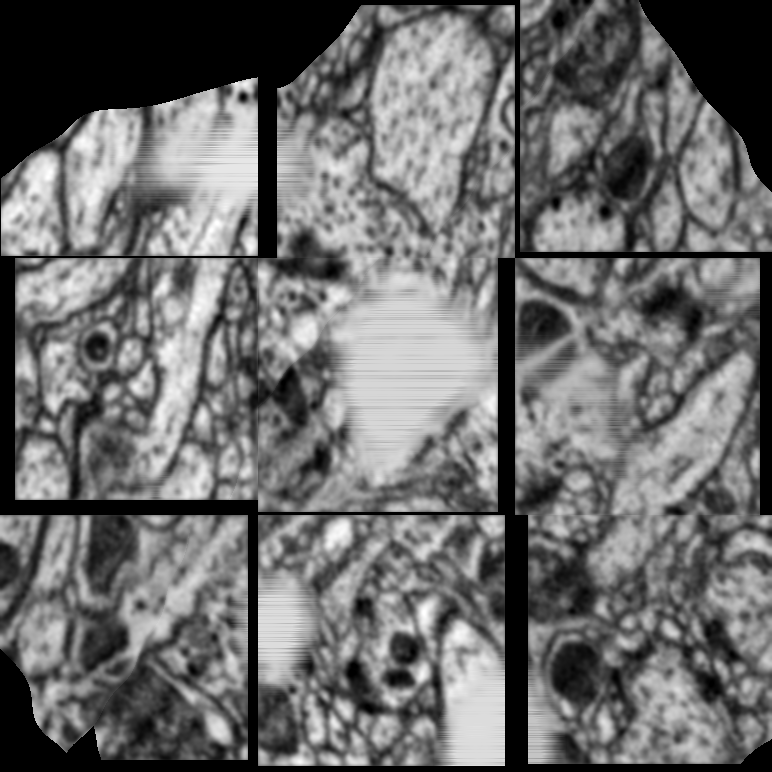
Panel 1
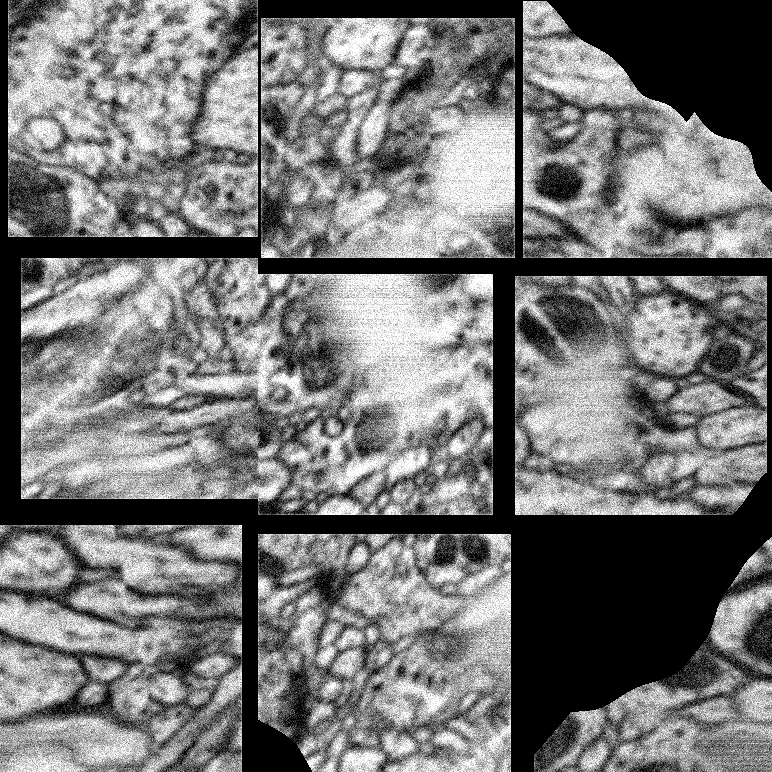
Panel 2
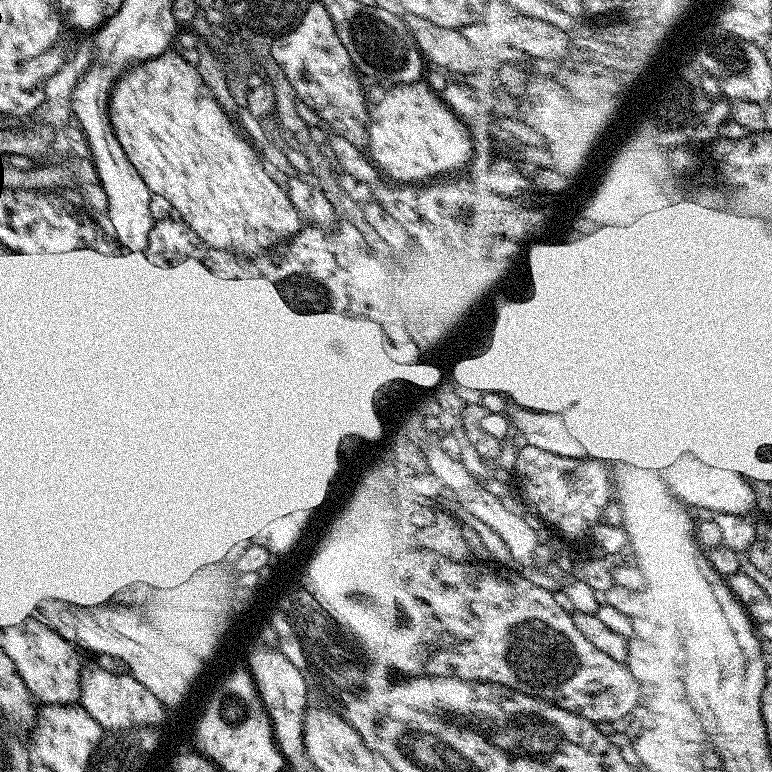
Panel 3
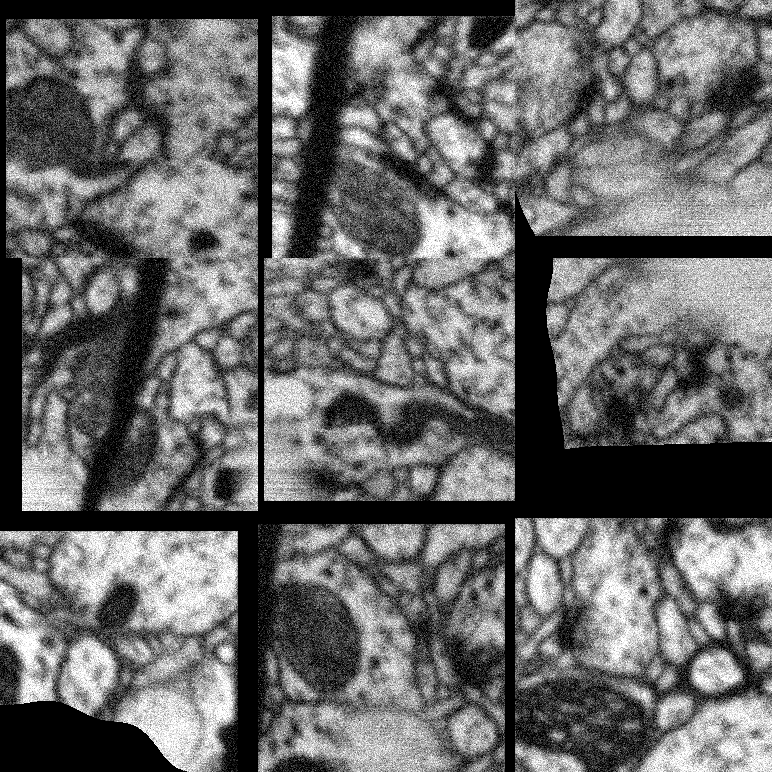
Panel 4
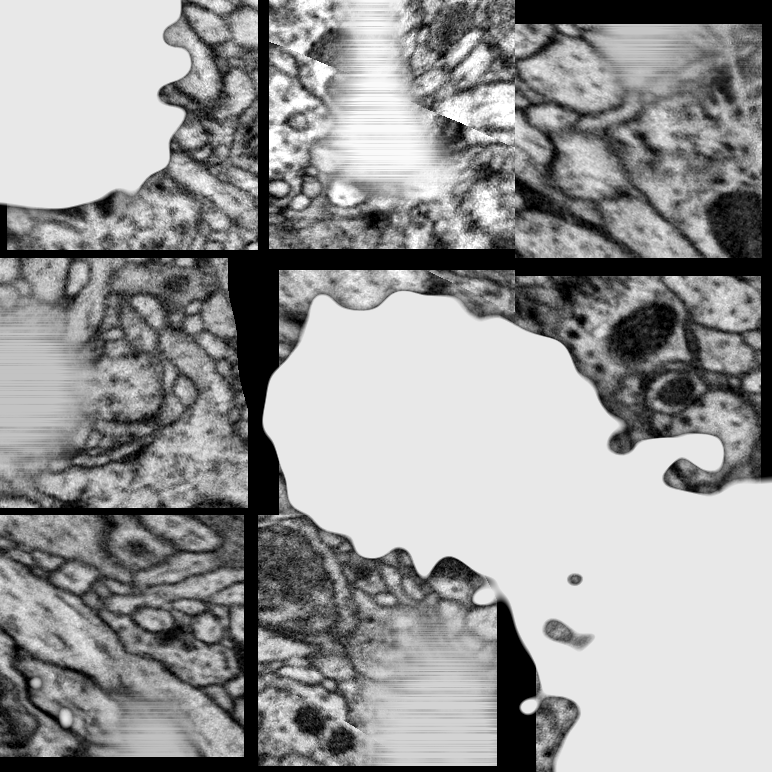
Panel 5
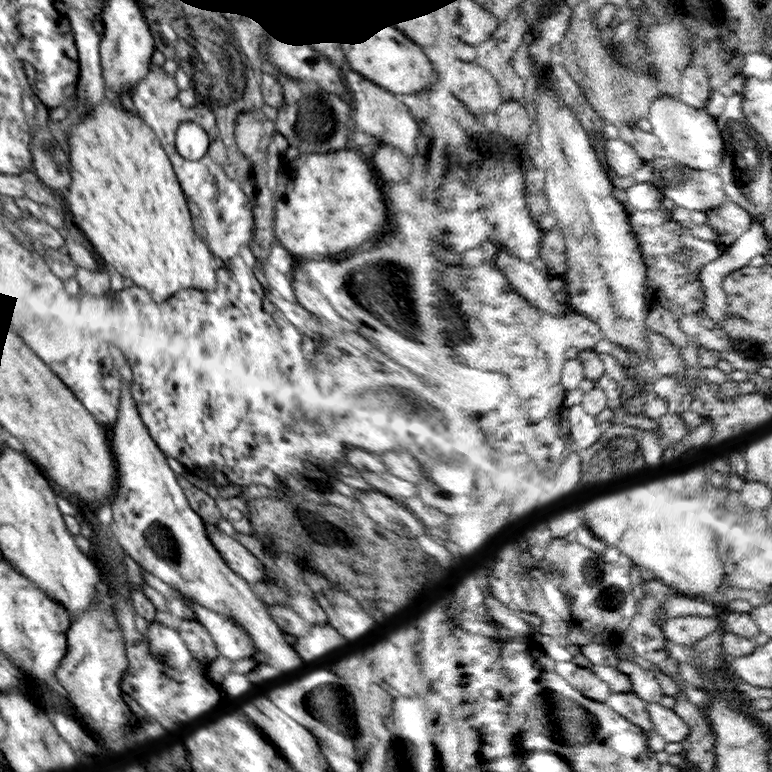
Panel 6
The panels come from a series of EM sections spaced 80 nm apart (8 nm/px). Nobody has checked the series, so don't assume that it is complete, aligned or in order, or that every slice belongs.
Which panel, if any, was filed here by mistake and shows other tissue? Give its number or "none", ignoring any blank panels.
4

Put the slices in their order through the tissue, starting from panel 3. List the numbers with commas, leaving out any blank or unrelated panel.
3, 1, 6, 2, 5

